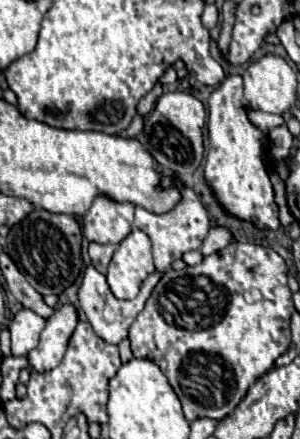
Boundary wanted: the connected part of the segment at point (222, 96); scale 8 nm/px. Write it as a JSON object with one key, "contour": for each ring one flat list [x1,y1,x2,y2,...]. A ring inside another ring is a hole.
{"contour":[[227,76,209,98,209,154,205,164,205,178,215,190,223,208,235,218,249,220,261,228,277,230,279,216,277,204,273,200,273,186,269,180,269,170,263,164,267,136,255,128,245,114,245,96,241,76]]}

